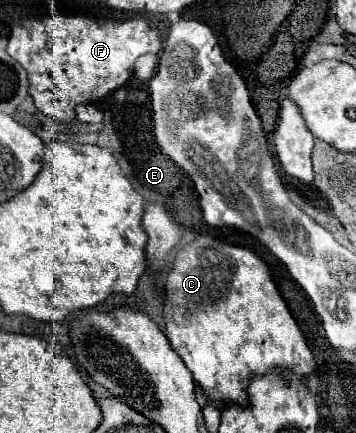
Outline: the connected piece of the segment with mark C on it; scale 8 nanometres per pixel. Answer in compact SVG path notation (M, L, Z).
M198 234L191 246L176 254L174 268L166 276L166 302L162 314L166 320L166 336L174 352L184 360L194 382L200 384L210 398L222 404L248 404L246 390L250 376L270 372L274 366L288 366L300 378L308 378L316 370L312 350L280 294L270 266L248 248L222 242L208 234Z

